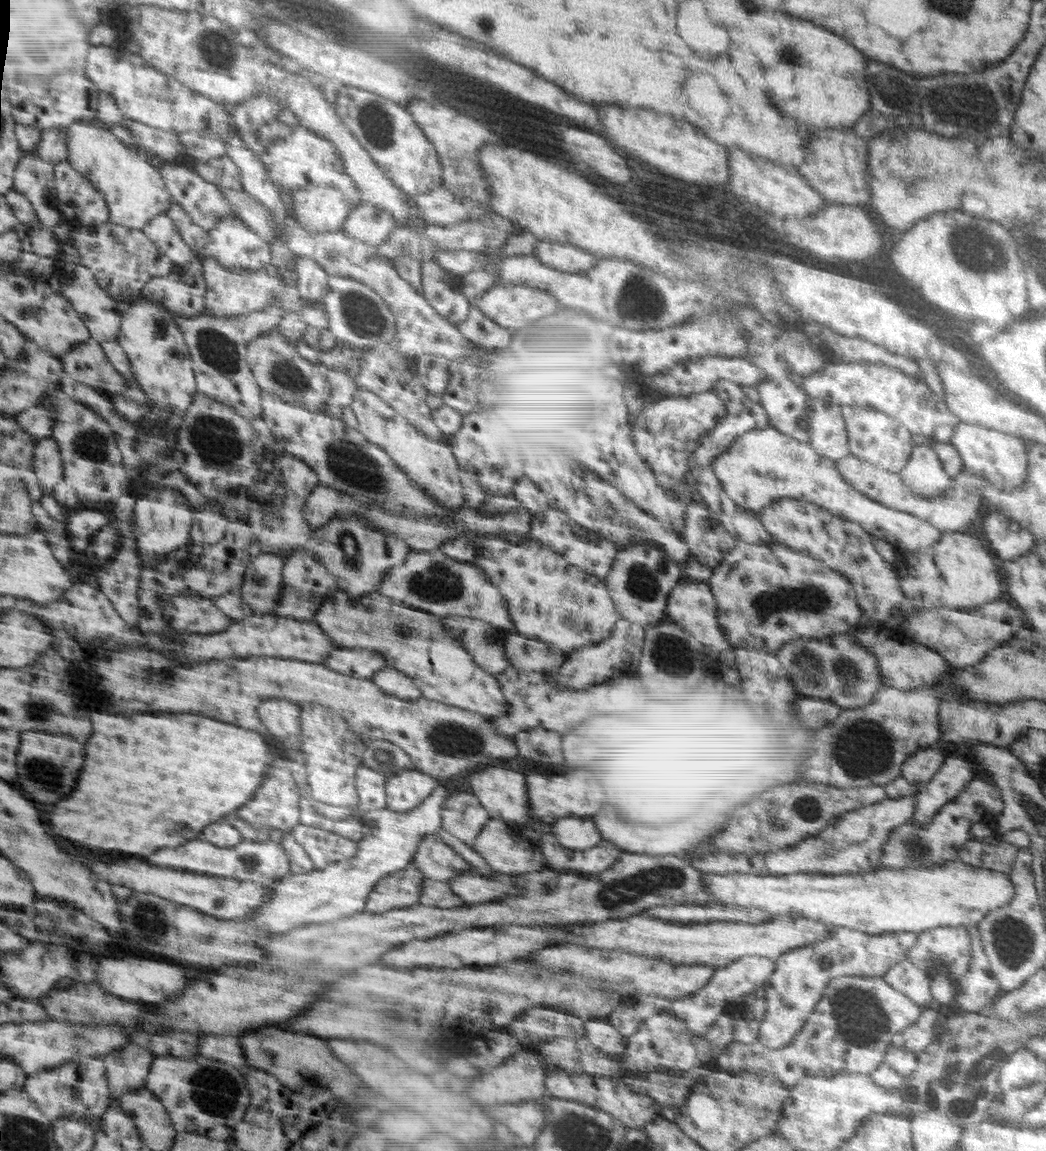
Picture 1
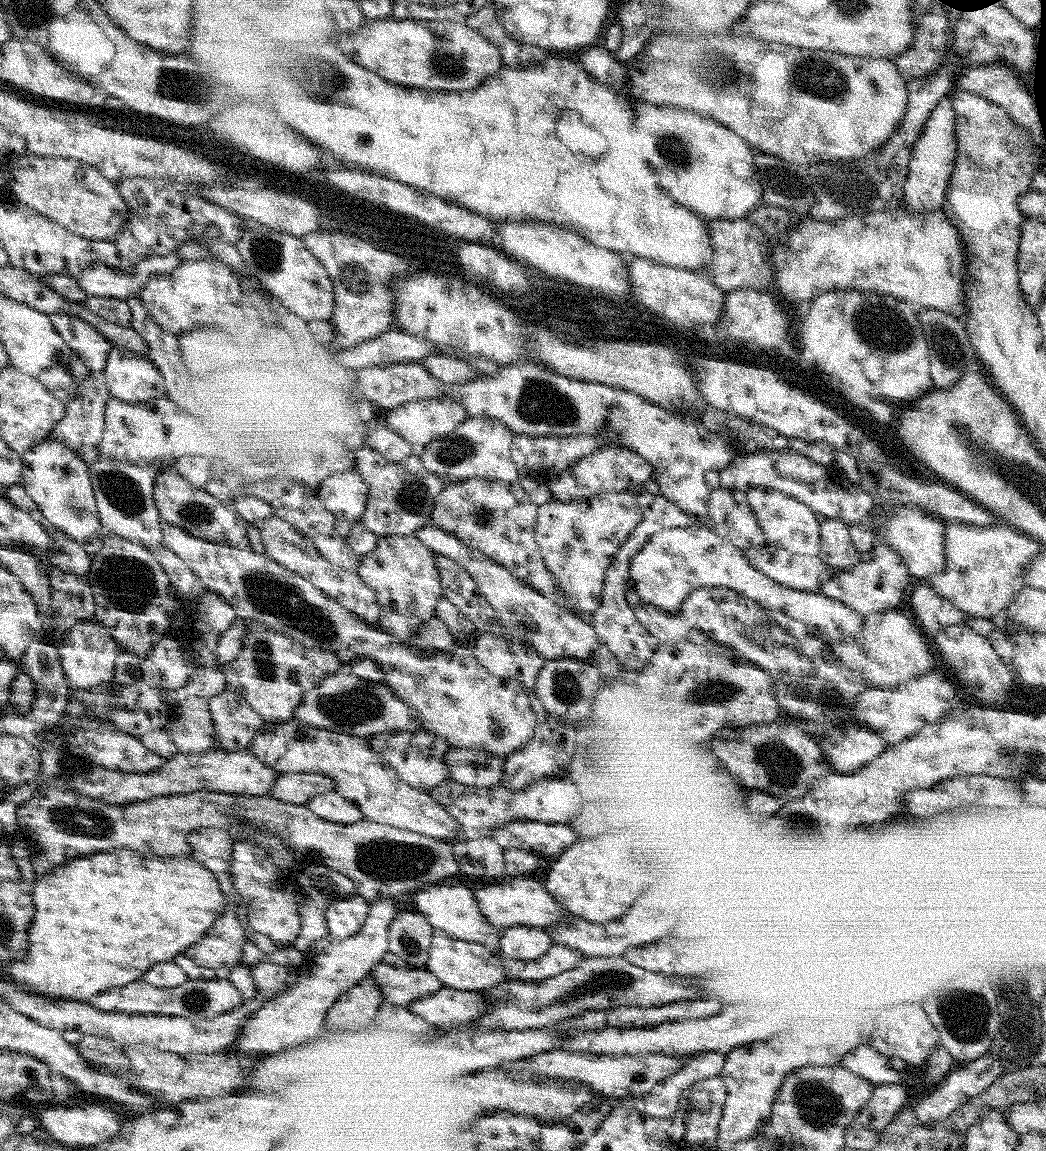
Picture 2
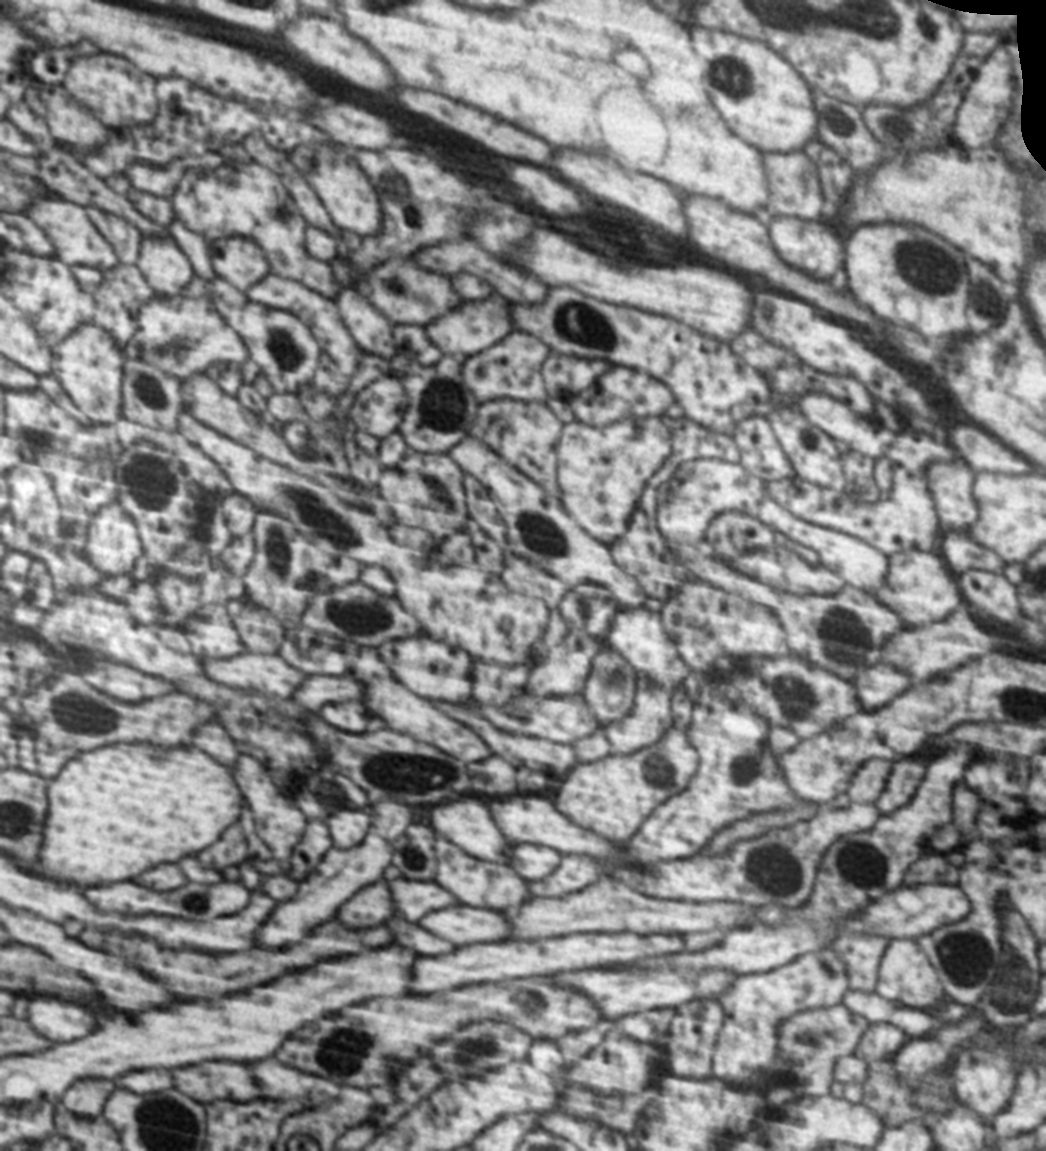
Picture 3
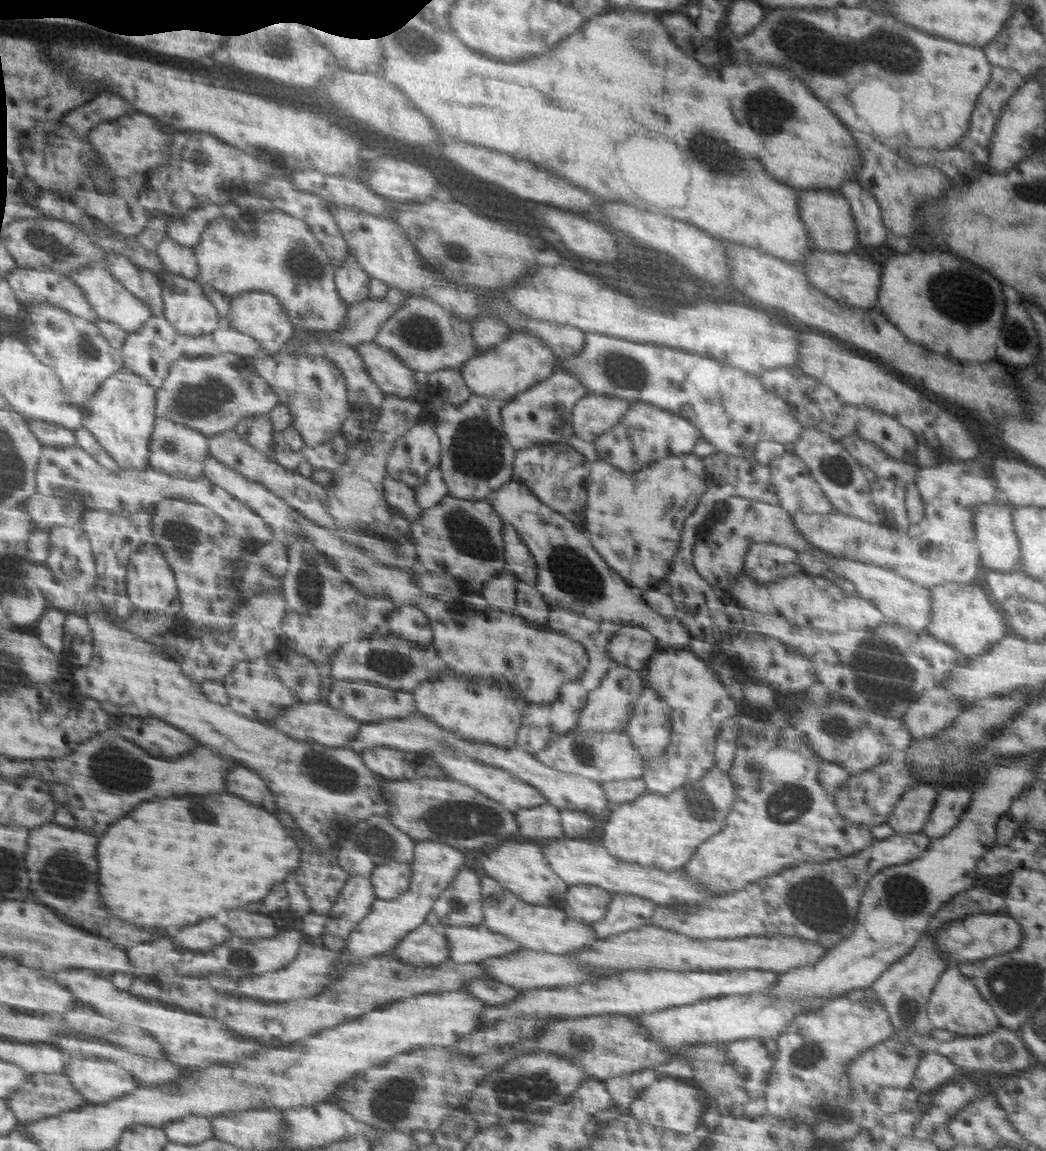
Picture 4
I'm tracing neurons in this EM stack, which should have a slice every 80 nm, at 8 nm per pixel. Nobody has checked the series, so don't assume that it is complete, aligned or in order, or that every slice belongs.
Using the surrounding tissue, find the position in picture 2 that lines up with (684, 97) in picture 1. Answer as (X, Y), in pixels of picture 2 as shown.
(566, 200)

